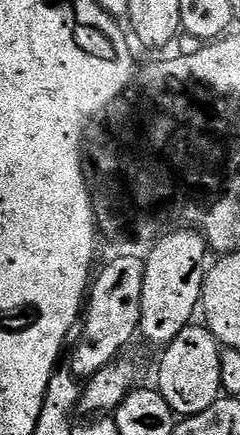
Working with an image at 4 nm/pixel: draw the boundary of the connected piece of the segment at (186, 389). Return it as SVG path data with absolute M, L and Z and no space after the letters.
M202 323L187 325L173 342L162 349L159 360L159 384L157 391L169 402L176 417L186 418L205 410L221 396L220 343Z

